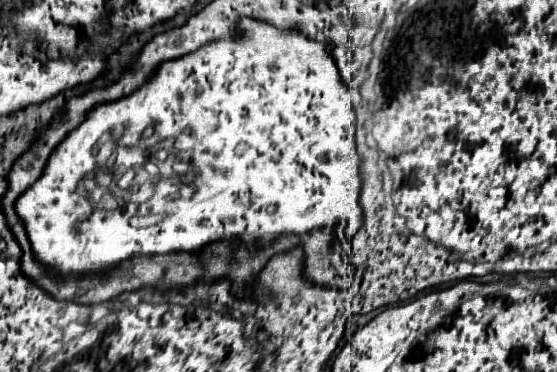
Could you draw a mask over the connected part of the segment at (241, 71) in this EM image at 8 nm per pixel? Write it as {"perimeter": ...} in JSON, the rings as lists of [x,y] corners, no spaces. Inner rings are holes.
{"perimeter":[[[240,19],[236,33],[238,41],[214,41],[194,53],[166,61],[136,93],[92,109],[88,119],[60,143],[44,175],[16,201],[16,211],[24,219],[32,251],[42,263],[62,275],[84,275],[102,273],[134,255],[170,253],[178,249],[196,251],[218,239],[242,239],[248,245],[254,241],[268,243],[284,231],[308,233],[314,227],[330,227],[342,221],[348,221],[344,235],[350,239],[360,229],[360,159],[354,139],[356,115],[348,87],[340,79],[328,47],[298,31],[280,31],[254,19]],[[146,127],[152,127],[154,133],[144,139],[142,133]],[[120,147],[126,151],[126,173],[112,183],[118,183],[118,191],[134,191],[136,169],[142,167],[154,179],[154,195],[138,205],[126,201],[122,195],[114,195],[118,207],[106,211],[94,207],[88,199],[92,195],[90,183],[94,181],[94,173],[102,171],[104,163]],[[172,153],[176,157],[172,165],[174,177],[160,179],[158,161],[166,161]],[[194,165],[202,169],[194,173]],[[228,175],[234,179],[232,183]],[[136,215],[164,215],[164,219],[154,227],[140,229],[130,225],[130,219]]]}

